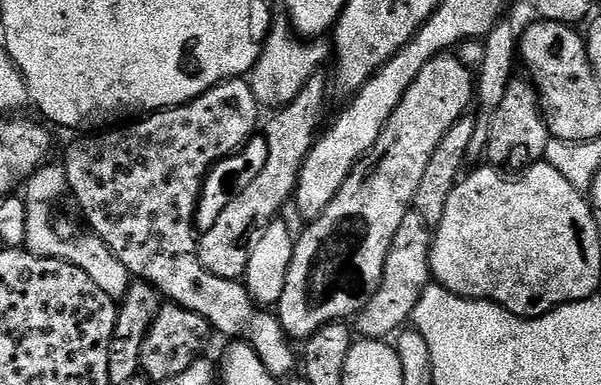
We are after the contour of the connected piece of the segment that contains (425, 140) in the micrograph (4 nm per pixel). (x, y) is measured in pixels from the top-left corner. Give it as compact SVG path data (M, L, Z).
M438 54L430 62L426 62L426 66L422 66L422 70L414 78L414 82L406 94L402 98L402 102L394 110L394 114L390 114L390 118L384 124L382 134L374 146L369 150L361 160L352 167L351 174L346 178L346 182L342 182L342 188L338 190L338 194L330 202L330 206L326 206L326 210L318 217L317 220L311 221L307 225L308 228L304 233L299 233L298 239L295 241L292 250L292 261L290 262L290 270L286 274L286 286L282 290L282 298L278 305L278 315L280 324L284 328L284 333L289 340L293 342L303 342L308 340L322 326L334 324L337 322L347 321L349 318L355 317L361 308L366 306L366 302L370 302L370 298L374 298L374 294L378 294L378 286L382 286L382 274L386 266L386 254L392 245L394 234L398 234L398 226L402 226L402 218L406 218L409 208L412 207L412 199L418 190L418 182L422 182L422 174L426 170L426 166L430 162L430 154L434 154L438 142L442 142L442 134L446 134L446 130L450 130L450 126L454 126L454 122L458 122L460 117L469 111L468 103L474 100L474 76L467 66L460 60L457 60L452 54Z

